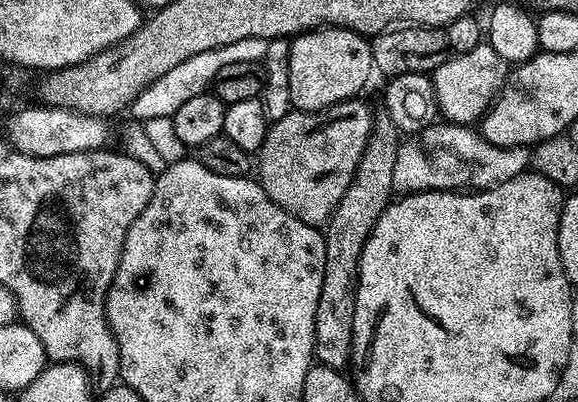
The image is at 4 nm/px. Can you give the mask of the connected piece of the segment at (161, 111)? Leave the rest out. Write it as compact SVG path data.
M246 38L245 40L236 40L234 44L225 44L221 48L213 48L209 52L201 52L197 56L189 56L189 60L181 60L177 68L165 72L161 80L149 84L145 92L137 95L134 102L131 103L129 110L136 119L148 120L147 118L170 119L171 115L185 104L185 100L193 100L193 96L204 93L214 83L217 72L229 64L241 64L241 60L250 62L262 62L267 51L267 39L265 38Z

